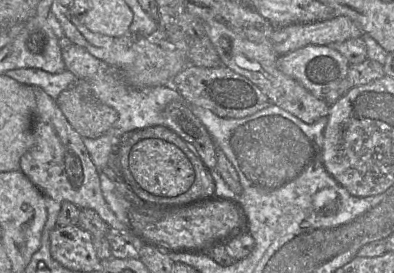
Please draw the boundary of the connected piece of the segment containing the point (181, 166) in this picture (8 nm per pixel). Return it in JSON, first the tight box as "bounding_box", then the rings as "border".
{"bounding_box":[129,138,195,197],"border":[[[158,138],[137,142],[129,153],[129,169],[139,186],[159,197],[177,197],[193,184],[195,173],[186,155],[174,144]]]}

